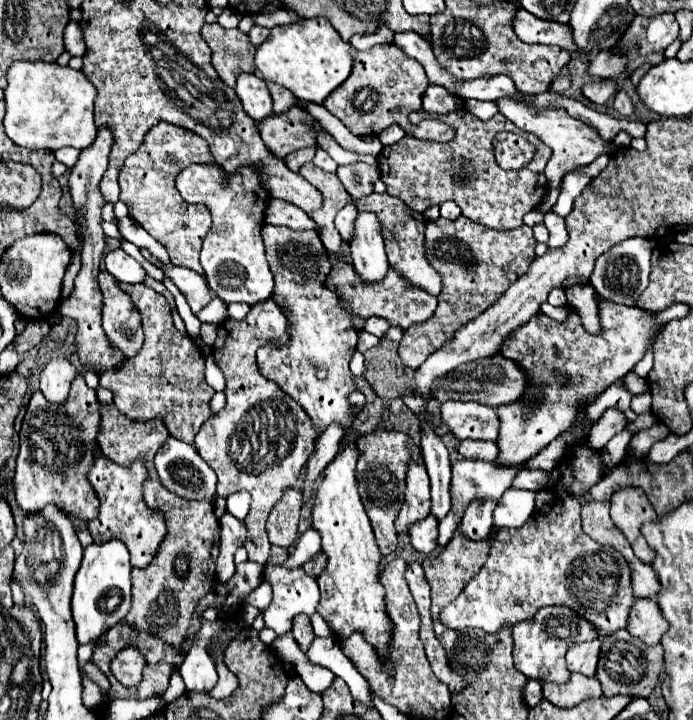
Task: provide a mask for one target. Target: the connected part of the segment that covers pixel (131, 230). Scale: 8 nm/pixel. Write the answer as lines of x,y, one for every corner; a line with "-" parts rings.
129,215
123,217
123,219
117,219
117,229
119,229
119,239
125,239
137,247
147,247
155,257
163,259
169,263
169,255
167,255
167,249
163,245
159,245
139,223
135,223

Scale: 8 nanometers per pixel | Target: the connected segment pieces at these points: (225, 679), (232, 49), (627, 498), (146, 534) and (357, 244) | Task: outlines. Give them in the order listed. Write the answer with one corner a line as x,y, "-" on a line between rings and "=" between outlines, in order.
215,651
215,657
217,657
217,673
219,673
219,679
215,683
215,687
211,691
207,691
207,695
211,695
213,699
225,699
229,697
235,689
237,689
237,677
225,667
223,663
223,653
221,651
=
213,23
203,27
203,37
211,47
211,63
225,85
235,87
239,73
255,73
255,47
245,33
=
631,487
615,493
611,499
611,519
629,539
637,559
651,565
655,553
641,535
641,525
647,521
657,521
657,515
651,503
647,501
645,493
641,489
631,489
=
97,447
97,461
93,461
93,467
89,469
89,483
93,485
100,500
97,517
89,521
89,533
95,543
105,543
111,539
123,541
131,553
133,567
147,567
165,537
165,519
161,517
161,513
149,509
143,501
142,484
147,477
148,473
141,456
131,465
123,467
103,457
99,447
=
359,213
355,221
355,235
349,247
353,267
361,277
361,281
377,283
385,279
389,263
383,249
381,225
373,213

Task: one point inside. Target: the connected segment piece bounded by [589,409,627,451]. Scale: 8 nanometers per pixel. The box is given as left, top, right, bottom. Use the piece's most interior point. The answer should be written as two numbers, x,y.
613,421

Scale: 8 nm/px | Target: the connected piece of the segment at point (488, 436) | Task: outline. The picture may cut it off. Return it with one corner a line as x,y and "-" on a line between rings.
447,401
441,405
443,421
457,435
457,439
483,439
497,441
499,417
493,407
477,405
473,401

